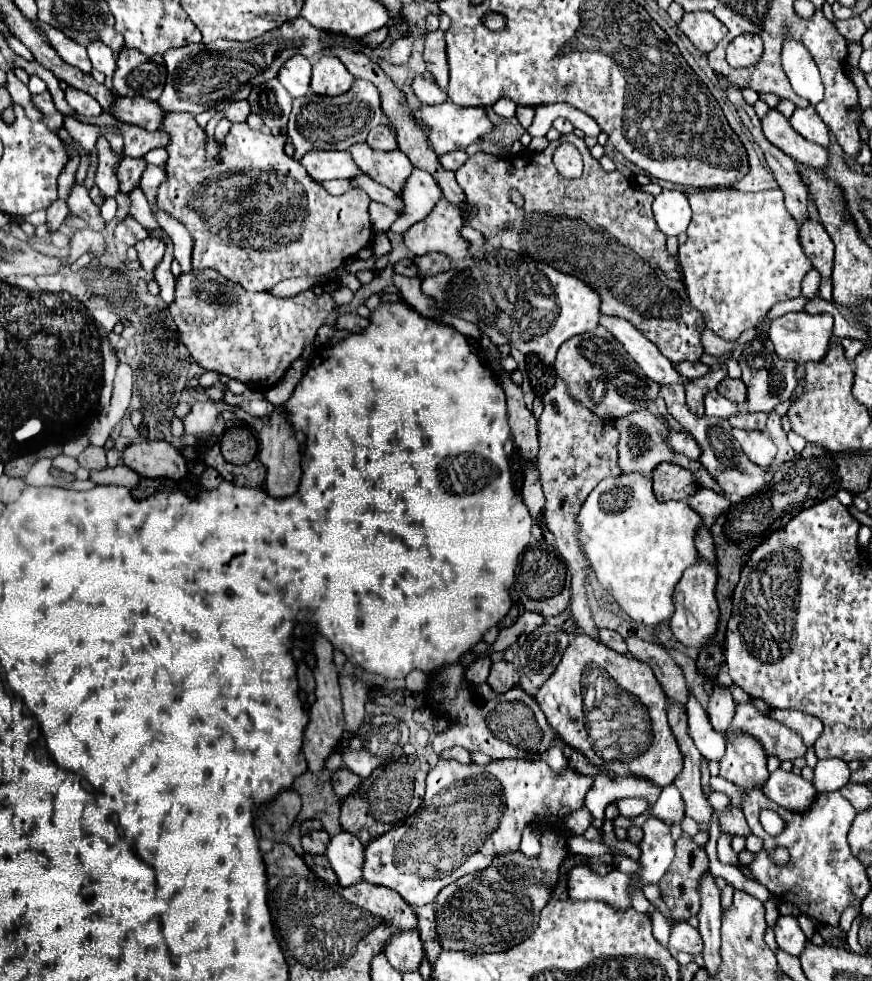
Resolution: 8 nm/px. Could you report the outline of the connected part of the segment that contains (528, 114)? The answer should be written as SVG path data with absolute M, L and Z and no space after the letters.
M517 107L517 113L515 113L515 117L517 117L517 121L527 129L531 123L533 123L533 115L535 115L535 109L533 107Z

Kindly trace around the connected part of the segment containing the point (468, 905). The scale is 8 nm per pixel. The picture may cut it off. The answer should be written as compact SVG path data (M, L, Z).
M541 831L539 843L539 857L525 857L521 851L501 855L495 865L463 875L439 893L435 899L435 933L445 951L497 953L515 947L533 933L539 913L559 879L561 859L557 855L565 855L565 841L557 831Z

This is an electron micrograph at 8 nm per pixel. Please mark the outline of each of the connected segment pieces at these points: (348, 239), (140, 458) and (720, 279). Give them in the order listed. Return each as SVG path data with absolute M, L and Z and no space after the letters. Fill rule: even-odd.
M165 113L163 115L163 125L159 127L159 131L167 133L169 135L169 145L165 145L165 151L169 155L167 163L165 163L165 173L167 173L167 179L159 185L157 189L157 199L155 199L155 205L165 211L169 217L181 221L185 225L185 229L191 233L193 237L193 253L191 253L191 265L193 269L215 269L219 275L227 277L229 281L241 285L243 289L247 291L269 291L275 283L279 283L281 279L287 279L287 277L303 277L303 275L311 275L311 277L317 277L317 275L325 275L333 269L337 269L339 265L345 263L345 259L351 259L355 257L361 249L369 249L369 239L371 239L371 221L369 221L369 213L367 213L367 207L369 207L369 197L367 193L363 191L349 191L349 193L343 193L339 197L333 197L329 195L319 183L315 183L309 173L303 169L303 165L299 161L295 161L293 157L287 157L285 151L283 151L283 145L287 140L287 127L280 129L281 135L265 135L261 131L253 131L249 129L247 123L235 123L231 125L231 131L227 133L227 137L223 139L223 143L219 143L219 153L217 157L211 157L205 149L205 141L207 141L207 133L197 125L195 117L191 113ZM237 185L255 185L255 187L249 187L249 189L241 189L237 197L231 197L231 199L225 199L223 197L223 189L227 187L237 187Z
M165 441L133 443L123 451L123 463L135 473L151 479L173 479L179 481L187 473L185 457Z
M701 189L689 197L693 219L687 227L687 241L679 245L679 263L683 265L683 281L691 305L703 313L705 327L725 341L737 341L739 335L765 317L779 301L801 295L801 279L811 269L811 261L803 253L797 233L799 223L787 213L781 189L743 193L735 189Z

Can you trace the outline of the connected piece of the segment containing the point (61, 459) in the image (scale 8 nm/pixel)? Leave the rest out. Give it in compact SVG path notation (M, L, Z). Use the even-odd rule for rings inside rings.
M57 455L53 459L53 465L59 467L59 469L63 469L63 471L67 471L67 473L71 473L71 475L79 469L79 463L75 459L71 459L71 457L65 457L65 455Z

